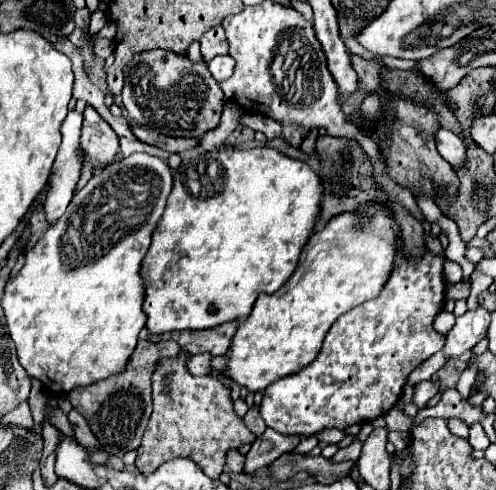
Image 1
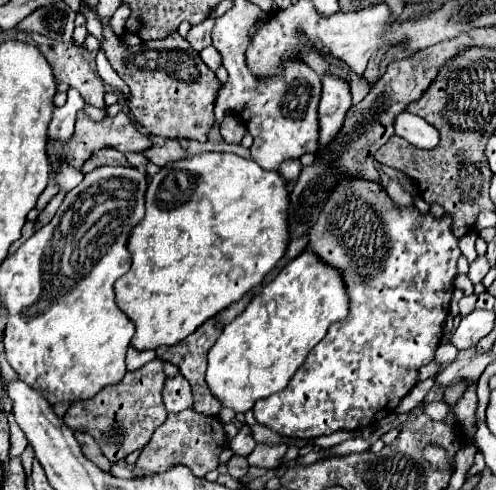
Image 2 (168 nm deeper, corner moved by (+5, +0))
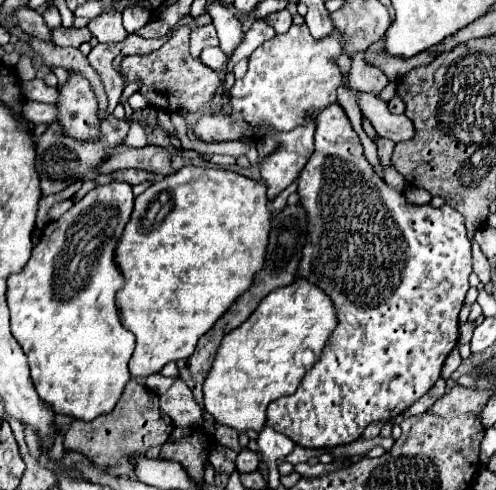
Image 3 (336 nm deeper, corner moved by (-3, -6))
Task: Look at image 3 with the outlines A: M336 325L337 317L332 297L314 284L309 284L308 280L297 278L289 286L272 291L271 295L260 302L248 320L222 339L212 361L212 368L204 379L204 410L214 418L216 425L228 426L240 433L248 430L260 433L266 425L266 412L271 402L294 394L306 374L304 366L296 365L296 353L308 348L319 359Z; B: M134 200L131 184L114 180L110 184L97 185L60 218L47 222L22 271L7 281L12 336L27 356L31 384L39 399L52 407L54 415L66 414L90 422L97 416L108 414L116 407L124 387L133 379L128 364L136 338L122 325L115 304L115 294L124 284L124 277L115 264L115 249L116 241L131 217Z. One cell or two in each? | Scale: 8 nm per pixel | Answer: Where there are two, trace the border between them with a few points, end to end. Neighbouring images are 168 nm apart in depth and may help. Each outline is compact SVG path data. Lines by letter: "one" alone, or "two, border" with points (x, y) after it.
A: one
B: one

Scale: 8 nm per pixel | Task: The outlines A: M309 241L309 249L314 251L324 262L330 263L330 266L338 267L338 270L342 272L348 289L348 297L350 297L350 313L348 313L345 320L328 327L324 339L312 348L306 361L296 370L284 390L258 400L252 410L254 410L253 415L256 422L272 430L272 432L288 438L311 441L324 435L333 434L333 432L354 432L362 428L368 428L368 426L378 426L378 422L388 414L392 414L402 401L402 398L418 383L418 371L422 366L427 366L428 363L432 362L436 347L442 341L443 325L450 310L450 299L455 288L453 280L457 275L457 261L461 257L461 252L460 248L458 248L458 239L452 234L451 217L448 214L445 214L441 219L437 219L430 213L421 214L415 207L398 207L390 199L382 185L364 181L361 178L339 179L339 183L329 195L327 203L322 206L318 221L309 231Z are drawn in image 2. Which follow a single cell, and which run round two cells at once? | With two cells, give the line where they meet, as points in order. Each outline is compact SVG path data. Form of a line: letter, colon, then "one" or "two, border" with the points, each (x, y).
A: one

